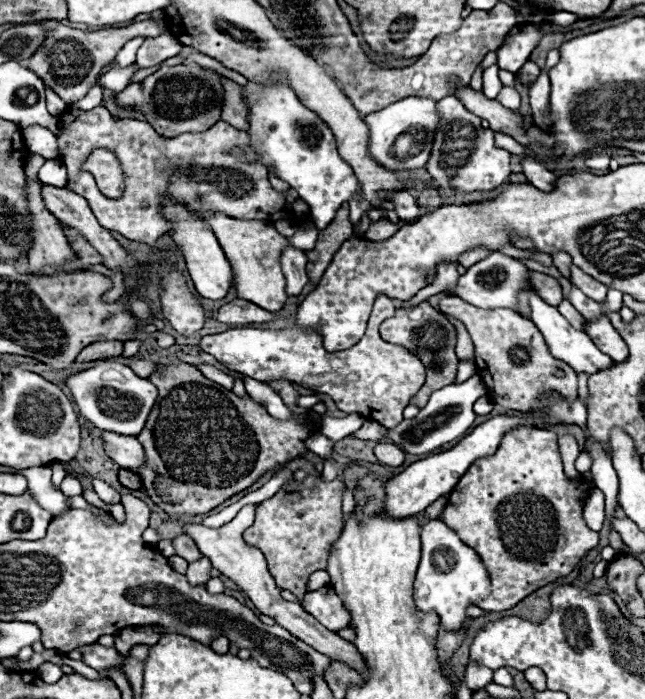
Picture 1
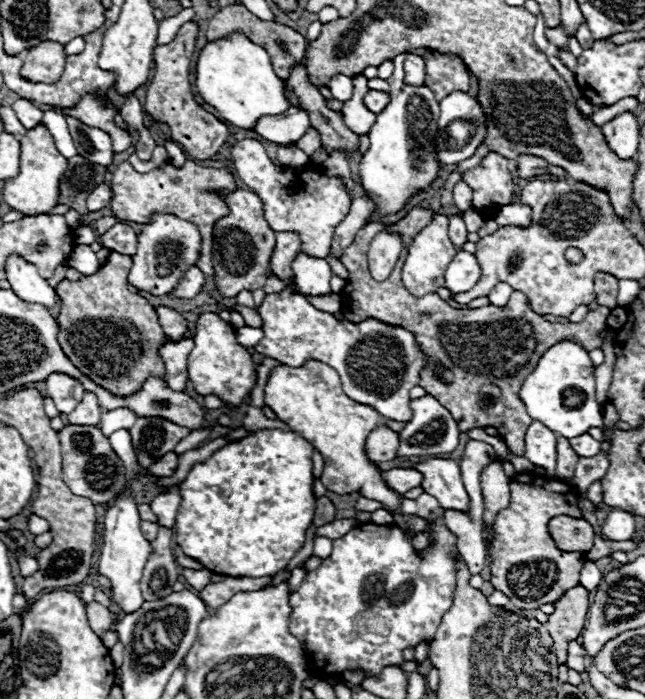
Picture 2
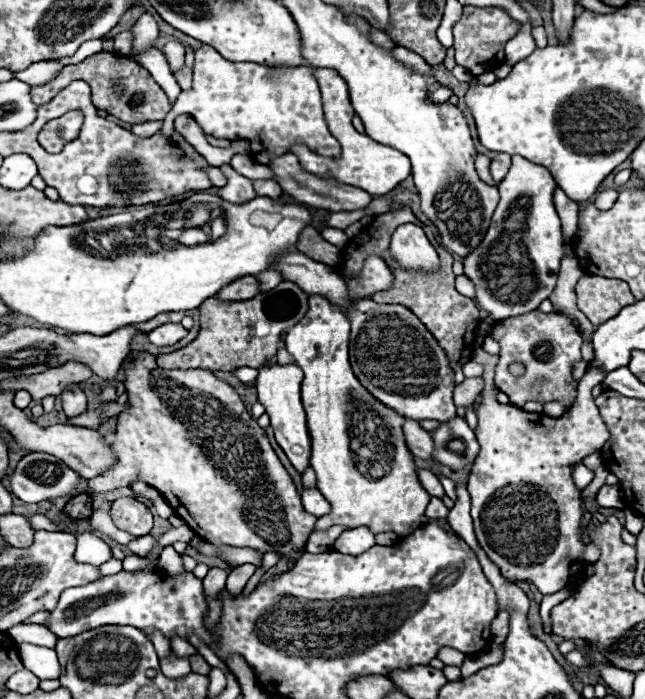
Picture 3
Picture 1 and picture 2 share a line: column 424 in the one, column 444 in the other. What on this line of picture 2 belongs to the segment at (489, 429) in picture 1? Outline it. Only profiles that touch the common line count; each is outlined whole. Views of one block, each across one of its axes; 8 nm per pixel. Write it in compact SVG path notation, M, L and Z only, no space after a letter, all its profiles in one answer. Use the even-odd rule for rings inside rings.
M430 458L414 466L422 474L422 488L434 496L444 510L466 510L470 500L462 484L460 466L450 458Z

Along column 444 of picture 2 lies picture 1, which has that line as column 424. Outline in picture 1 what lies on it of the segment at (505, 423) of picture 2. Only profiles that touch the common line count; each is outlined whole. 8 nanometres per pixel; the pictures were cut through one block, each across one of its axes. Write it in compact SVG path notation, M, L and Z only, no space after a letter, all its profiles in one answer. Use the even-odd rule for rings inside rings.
M420 302L414 308L396 310L396 314L392 318L388 318L388 320L382 322L380 334L390 344L404 344L404 348L410 348L410 352L414 352L422 360L424 368L426 368L426 382L418 390L418 394L412 396L410 404L416 404L418 408L424 408L426 402L428 402L428 398L430 398L430 392L434 392L438 388L444 388L446 384L456 382L456 368L458 368L458 362L460 362L458 356L456 356L456 352L454 352L456 330L428 302Z

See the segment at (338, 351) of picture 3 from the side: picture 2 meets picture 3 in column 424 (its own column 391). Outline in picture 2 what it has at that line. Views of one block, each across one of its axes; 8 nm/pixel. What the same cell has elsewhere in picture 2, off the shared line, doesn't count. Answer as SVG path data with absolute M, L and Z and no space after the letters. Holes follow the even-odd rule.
M308 360L302 368L276 366L270 372L270 378L264 388L264 404L270 406L276 416L290 426L292 432L298 432L306 438L326 460L326 470L320 476L320 482L336 494L360 492L364 498L378 500L390 510L396 510L400 504L400 494L392 492L380 472L374 468L364 454L364 442L368 434L378 426L382 416L364 404L350 400L342 392L340 376L334 368Z

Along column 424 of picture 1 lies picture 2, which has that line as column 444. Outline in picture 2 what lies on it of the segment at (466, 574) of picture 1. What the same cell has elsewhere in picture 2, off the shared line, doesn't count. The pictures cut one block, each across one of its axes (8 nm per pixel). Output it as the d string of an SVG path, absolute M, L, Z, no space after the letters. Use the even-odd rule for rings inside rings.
M420 516L410 518L408 532L404 532L398 524L362 524L334 540L332 546L330 558L326 558L318 570L308 572L300 588L290 596L290 632L298 636L300 642L306 642L312 652L316 652L308 660L312 674L320 678L336 678L346 670L364 670L370 678L382 672L386 666L402 664L402 652L406 648L414 648L422 640L430 644L442 614L452 606L452 596L456 590L456 558L460 558L460 552L456 546L456 536L446 528L446 524L426 522ZM428 524L430 548L416 552L412 546L412 536L428 530Z

